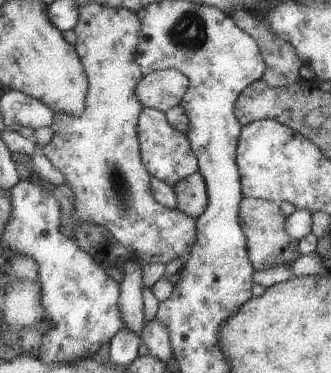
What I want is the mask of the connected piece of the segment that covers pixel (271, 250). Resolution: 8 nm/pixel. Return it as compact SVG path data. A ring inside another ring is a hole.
M243 197L239 201L238 221L246 235L246 249L254 270L263 270L277 265L291 264L300 254L296 246L298 240L283 230L285 217L279 211L279 203Z

